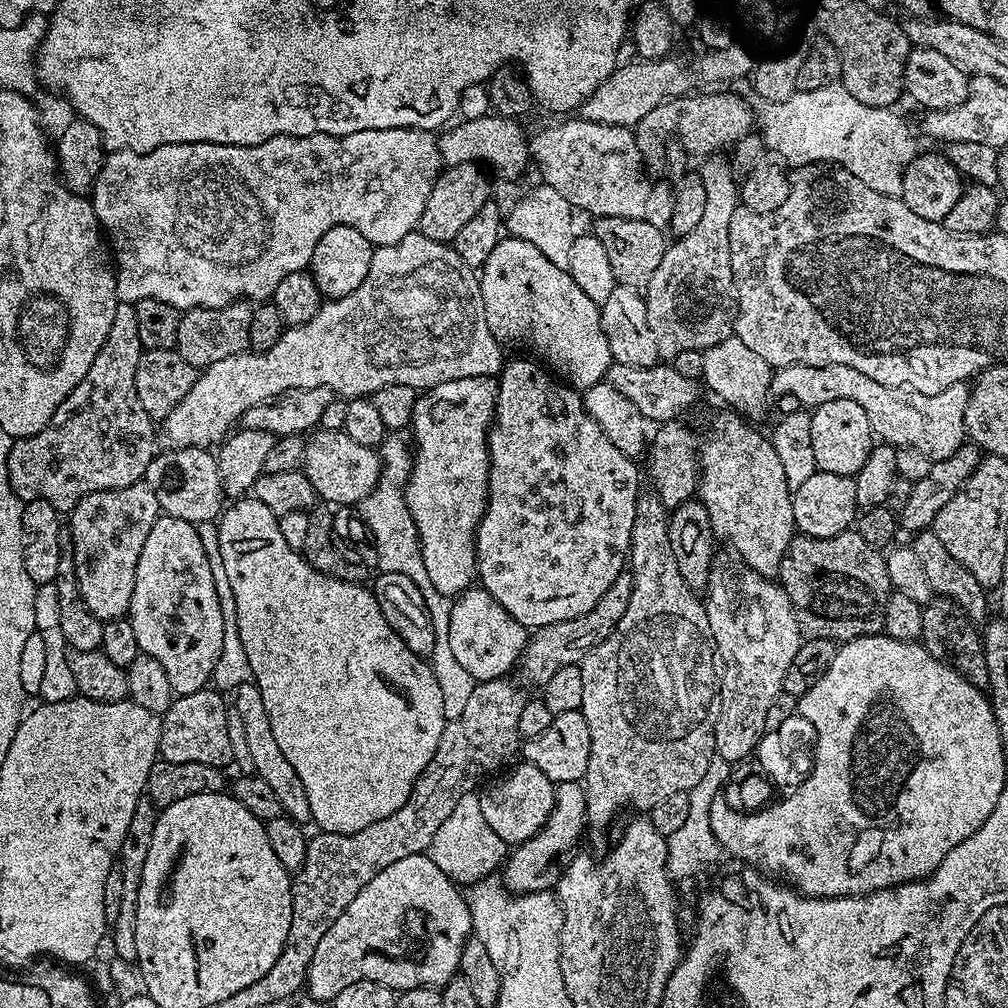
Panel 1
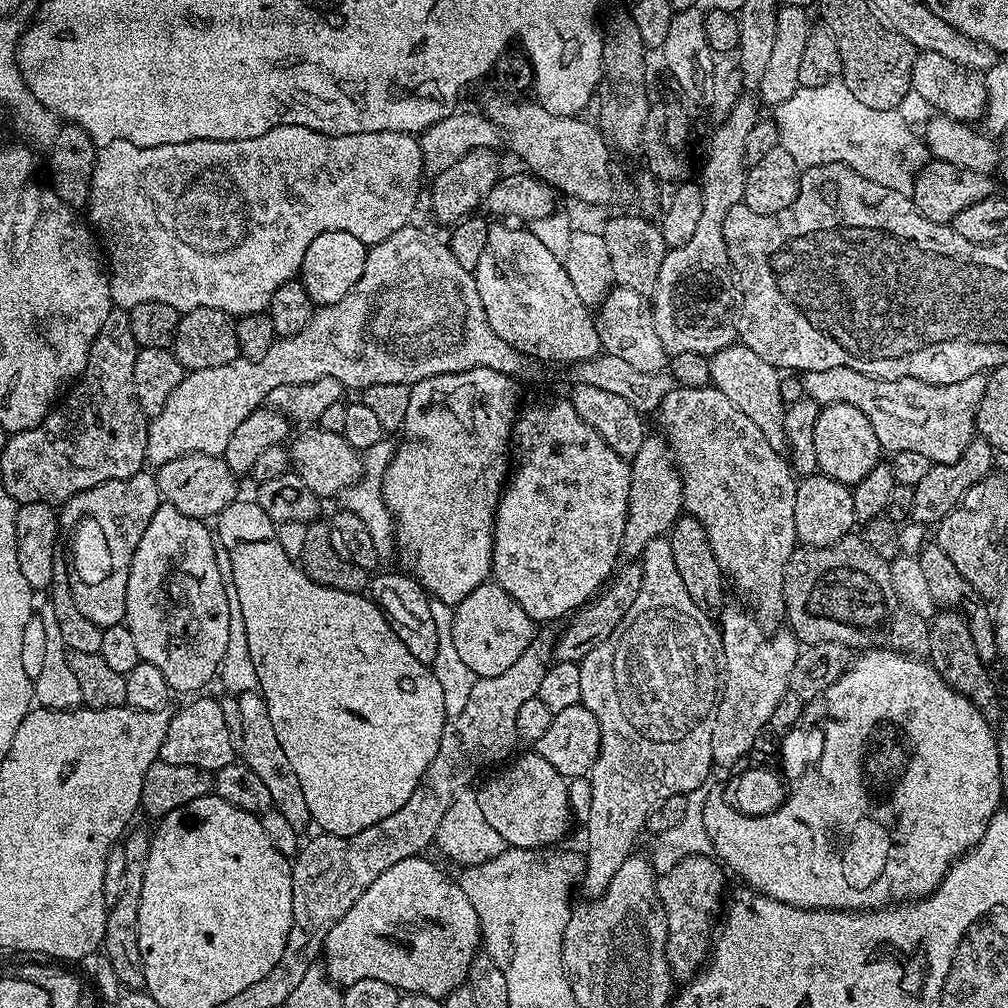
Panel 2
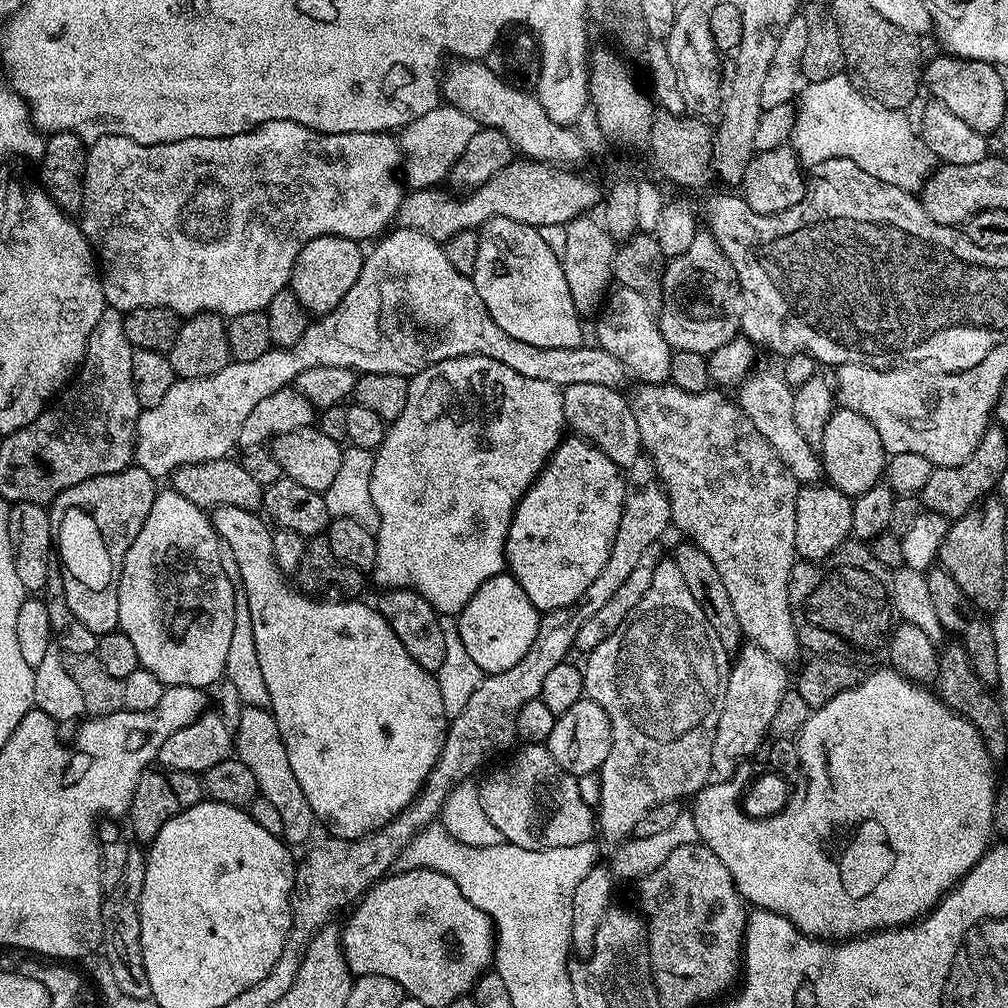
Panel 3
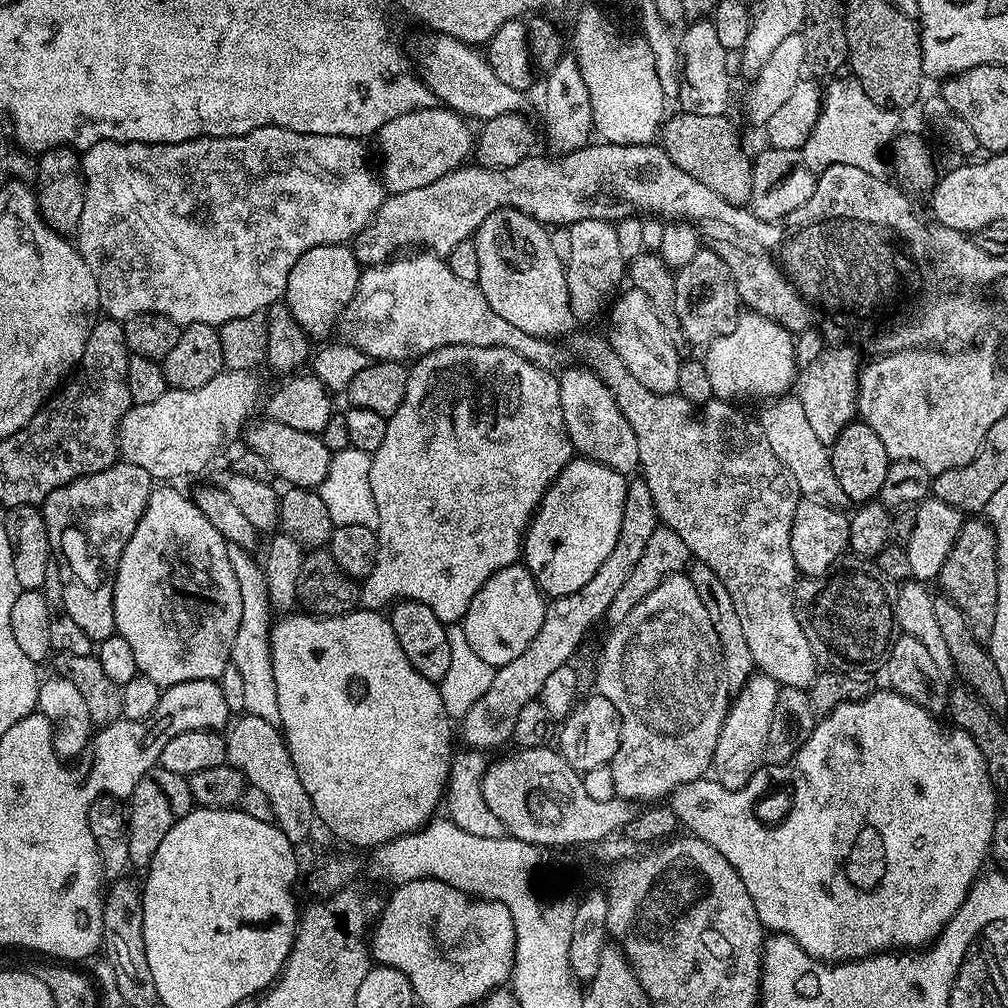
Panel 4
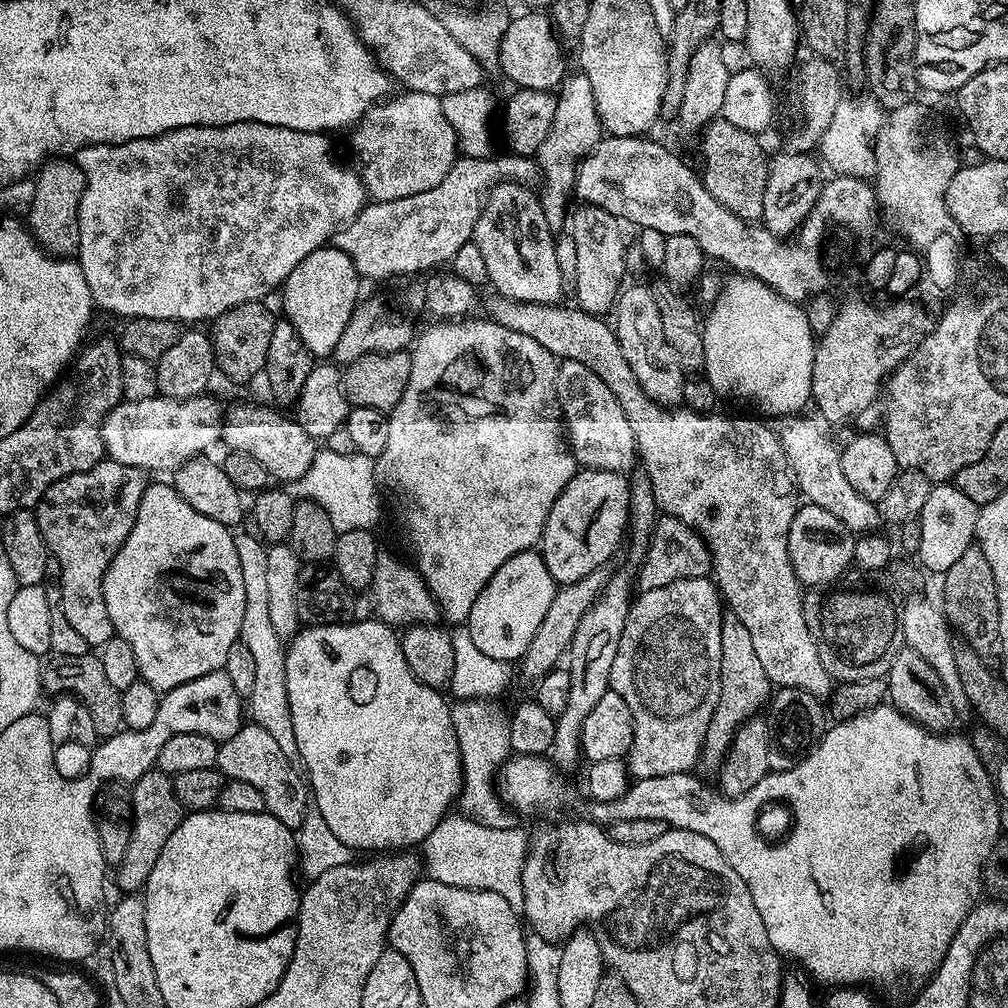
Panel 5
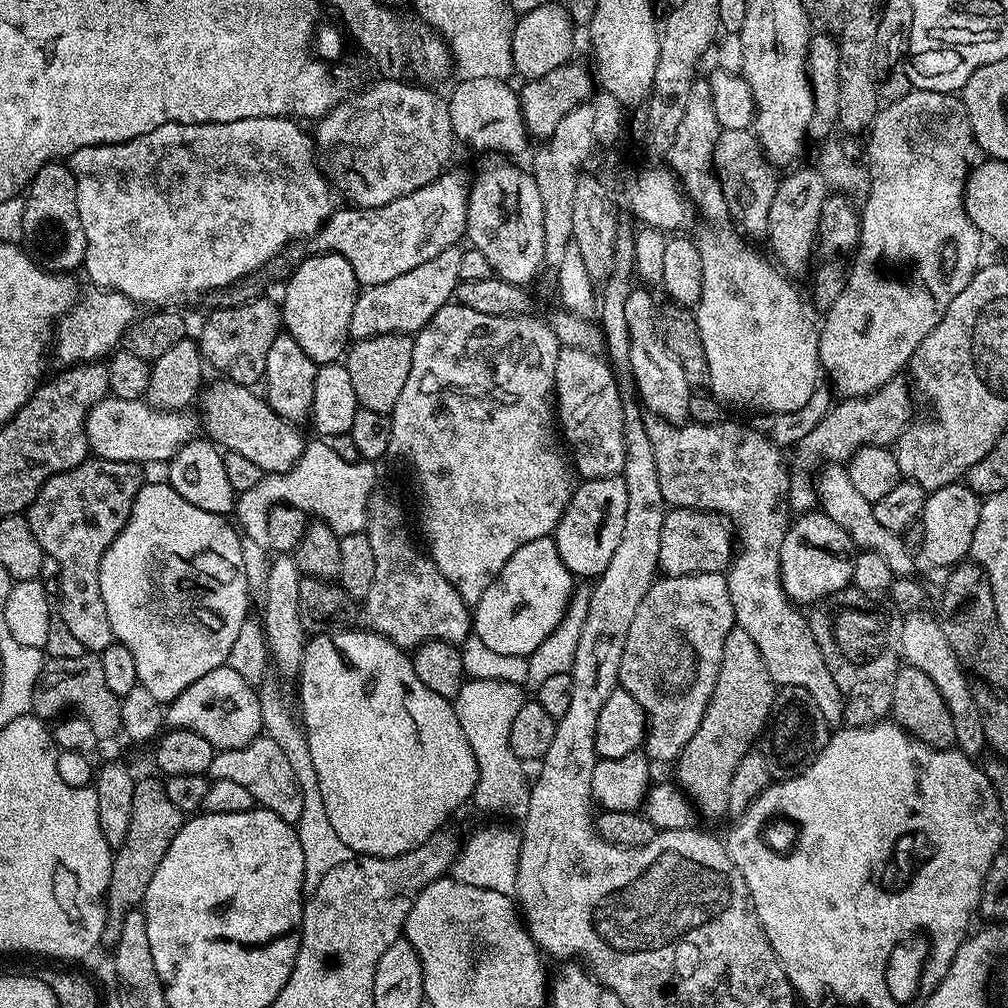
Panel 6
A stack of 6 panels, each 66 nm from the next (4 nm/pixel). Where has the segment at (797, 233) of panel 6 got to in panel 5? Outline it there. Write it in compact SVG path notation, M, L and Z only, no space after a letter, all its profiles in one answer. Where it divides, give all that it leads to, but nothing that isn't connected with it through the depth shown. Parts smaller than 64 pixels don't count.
M791 151L780 152L769 159L766 190L762 194L762 223L781 238L791 237L799 229L810 210L814 210L814 202L818 202L820 191L826 183L825 177L820 177L821 165L815 160L816 165L809 153Z

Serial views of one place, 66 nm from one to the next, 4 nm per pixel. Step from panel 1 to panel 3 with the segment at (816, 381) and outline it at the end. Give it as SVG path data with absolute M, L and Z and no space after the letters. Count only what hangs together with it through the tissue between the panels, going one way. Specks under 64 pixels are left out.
M842 364L835 372L834 396L839 407L860 412L878 430L885 453L922 454L937 468L958 466L974 454L1000 397L982 398L982 390L976 386L978 365L965 372L942 372L924 366L868 368Z

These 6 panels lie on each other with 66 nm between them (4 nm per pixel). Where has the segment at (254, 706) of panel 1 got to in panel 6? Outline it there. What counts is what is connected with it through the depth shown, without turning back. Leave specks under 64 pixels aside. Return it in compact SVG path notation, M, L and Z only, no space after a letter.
M265 734L255 736L249 744L238 746L234 750L217 751L212 757L207 775L212 780L238 782L244 789L250 790L259 807L278 814L278 818L290 825L295 825L302 813L302 793L293 770L290 770L289 759L282 754L278 743Z

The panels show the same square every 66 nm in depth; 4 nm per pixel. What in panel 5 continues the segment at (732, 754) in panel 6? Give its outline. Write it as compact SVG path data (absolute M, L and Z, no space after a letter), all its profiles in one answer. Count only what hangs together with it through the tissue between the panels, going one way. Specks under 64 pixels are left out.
M731 610L725 611L722 618L722 670L718 706L714 706L714 718L710 718L710 726L706 730L700 751L701 765L705 764L712 770L719 769L724 763L724 755L728 753L734 734L759 713L756 711L760 707L761 711L769 703L773 688L766 670L762 670L762 662L758 662L758 654L754 654L754 641L750 639L746 626Z

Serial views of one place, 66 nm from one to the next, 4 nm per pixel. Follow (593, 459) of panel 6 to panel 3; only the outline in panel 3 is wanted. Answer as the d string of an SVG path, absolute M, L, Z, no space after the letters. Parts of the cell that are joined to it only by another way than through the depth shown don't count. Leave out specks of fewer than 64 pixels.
M574 382L562 391L564 393L564 419L567 427L575 435L589 440L621 470L627 470L642 455L638 422L634 422L632 405L629 397L623 396L623 391L610 386L594 386L591 382Z

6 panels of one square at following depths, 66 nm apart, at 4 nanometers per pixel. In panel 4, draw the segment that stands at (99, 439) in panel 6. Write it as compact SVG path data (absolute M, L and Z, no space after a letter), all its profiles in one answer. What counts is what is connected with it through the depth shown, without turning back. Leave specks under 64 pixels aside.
M221 370L214 378L210 378L210 382L206 382L206 386L198 386L194 390L169 388L155 402L133 404L120 419L119 455L127 463L142 466L142 470L146 470L146 474L150 474L156 482L180 482L176 480L202 471L239 432L241 435L242 425L249 419L247 416L256 404L256 380L252 376L255 375L251 371Z

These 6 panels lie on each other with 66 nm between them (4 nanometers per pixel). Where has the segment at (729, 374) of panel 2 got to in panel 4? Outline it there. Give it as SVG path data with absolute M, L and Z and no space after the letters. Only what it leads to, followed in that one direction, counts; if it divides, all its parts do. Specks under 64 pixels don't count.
M785 394L769 399L761 408L764 409L758 413L758 419L762 426L762 434L766 434L766 442L770 442L770 450L774 450L774 454L778 454L779 460L785 464L786 470L794 474L794 482L798 482L801 497L833 506L847 505L849 498L842 490L842 486L838 486L829 445L823 444L818 434L814 434L799 398Z

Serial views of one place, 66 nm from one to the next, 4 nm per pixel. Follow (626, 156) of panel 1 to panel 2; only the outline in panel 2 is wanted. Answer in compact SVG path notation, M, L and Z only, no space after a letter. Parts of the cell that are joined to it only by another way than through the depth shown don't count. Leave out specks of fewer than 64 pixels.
M503 95L488 100L486 115L506 137L506 142L520 155L520 160L531 175L549 184L557 193L565 192L584 204L608 204L616 192L612 177L613 149L599 127L580 116L550 114L539 102L511 104Z

